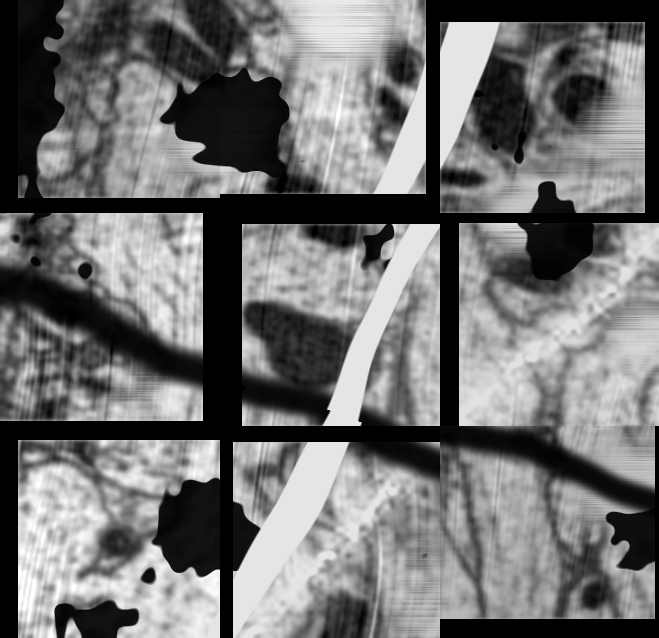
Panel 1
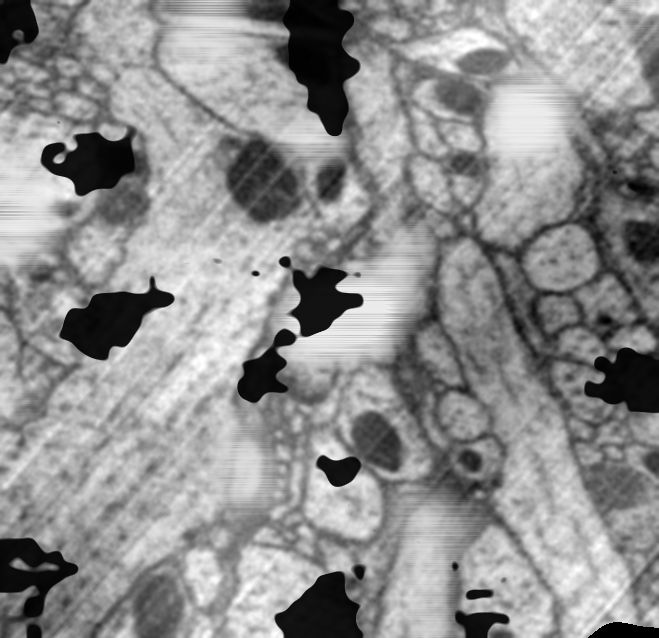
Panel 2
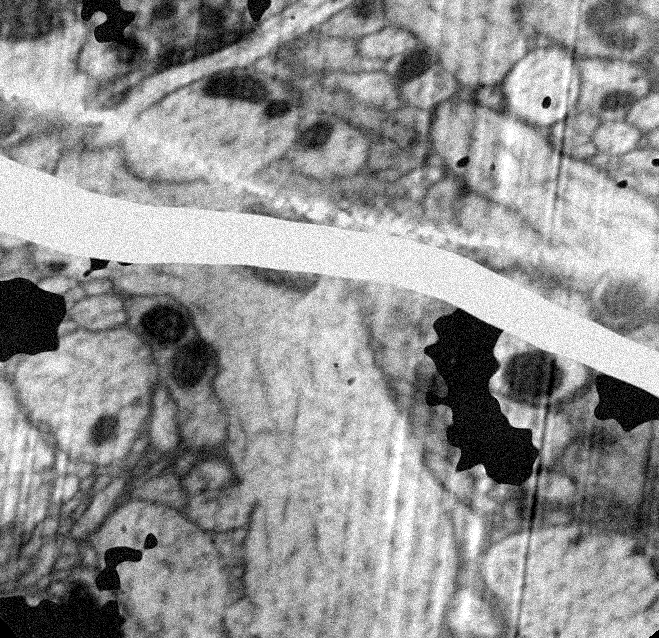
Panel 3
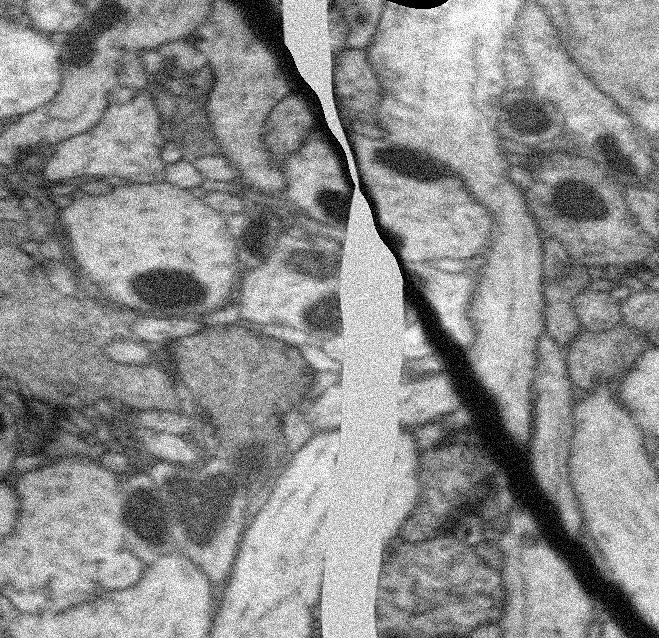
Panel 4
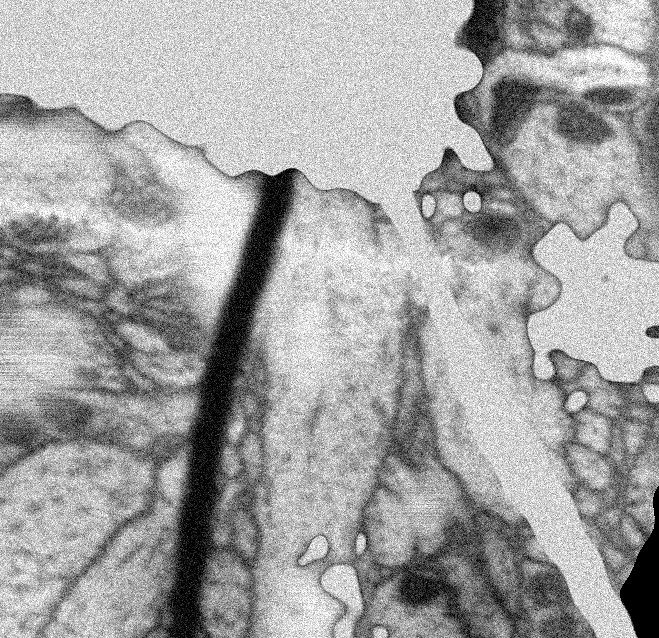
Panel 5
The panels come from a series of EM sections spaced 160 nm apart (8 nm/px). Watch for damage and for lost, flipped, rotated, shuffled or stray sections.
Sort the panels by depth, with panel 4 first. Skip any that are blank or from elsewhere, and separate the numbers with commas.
4, 5, 1, 2, 3

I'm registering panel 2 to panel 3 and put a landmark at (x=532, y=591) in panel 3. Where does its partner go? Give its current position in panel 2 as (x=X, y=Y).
(x=250, y=597)

